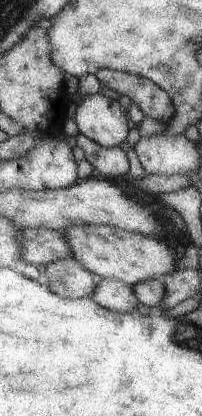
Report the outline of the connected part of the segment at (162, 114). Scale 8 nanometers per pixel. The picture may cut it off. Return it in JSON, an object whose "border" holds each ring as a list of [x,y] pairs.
{"border":[[[113,69],[98,70],[95,75],[101,82],[102,89],[111,89],[120,95],[129,97],[133,103],[141,107],[141,110],[143,110],[147,117],[153,118],[153,120],[170,123],[171,119],[175,116],[176,108],[171,95],[166,90],[163,90],[163,87],[159,86],[158,83],[153,82],[153,80],[141,75]]]}

